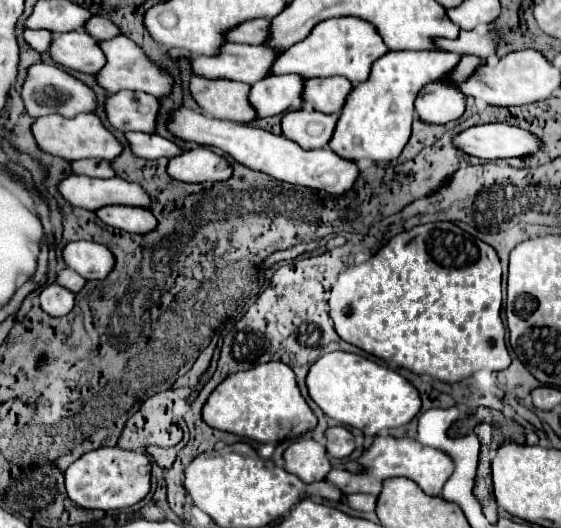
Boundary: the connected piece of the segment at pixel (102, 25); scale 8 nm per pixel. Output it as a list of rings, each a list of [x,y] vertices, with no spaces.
[[[90,17],[90,21],[88,23],[84,23],[84,29],[86,29],[86,33],[88,35],[92,35],[96,41],[100,41],[100,39],[110,39],[110,37],[116,37],[120,31],[118,31],[118,27],[112,23],[112,21],[108,21],[108,19],[104,19],[104,17]]]

